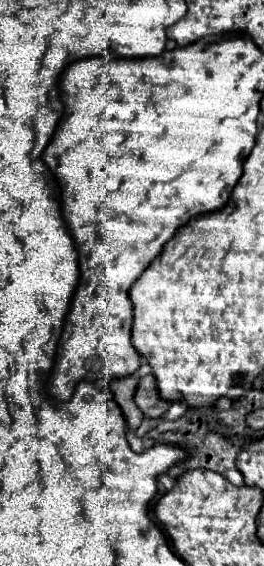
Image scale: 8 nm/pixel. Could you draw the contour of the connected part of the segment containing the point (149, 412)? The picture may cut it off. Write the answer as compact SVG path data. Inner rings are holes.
M153 374L143 376L143 378L139 380L139 388L137 388L137 392L135 392L135 404L141 408L141 412L143 412L147 418L161 418L163 412L167 412L167 408L171 406L169 402L165 402L165 400L159 398Z

